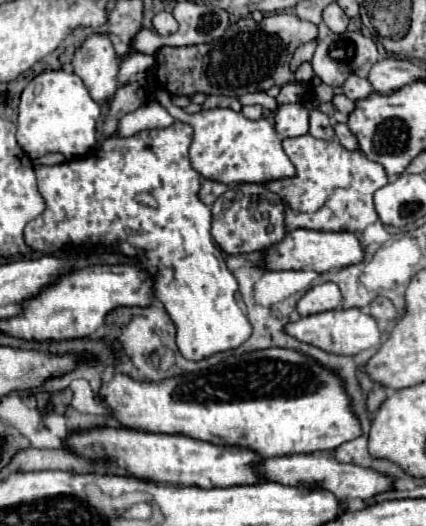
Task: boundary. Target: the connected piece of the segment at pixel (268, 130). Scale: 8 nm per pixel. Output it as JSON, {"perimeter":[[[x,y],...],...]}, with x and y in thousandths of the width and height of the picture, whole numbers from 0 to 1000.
{"perimeter":[[[376,175],[362,179],[362,186],[385,202],[411,226],[441,232],[455,243],[455,262],[446,278],[446,312],[451,319],[488,338],[521,350],[568,350],[568,346],[629,346],[629,342],[657,342],[681,338],[695,331],[690,312],[662,285],[662,266],[653,262],[643,236],[624,224],[610,228],[582,228],[568,213],[549,213],[535,205],[502,205],[502,209],[474,209],[465,217],[437,217],[437,213],[404,194],[399,183]]]}

